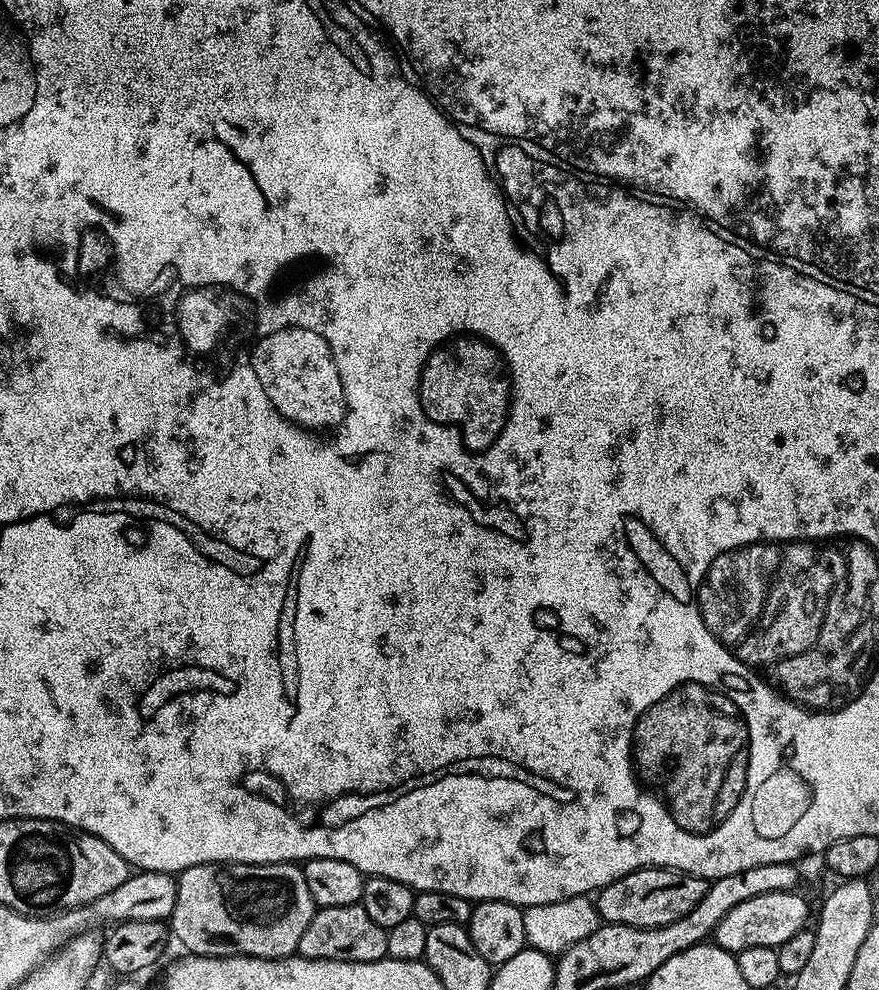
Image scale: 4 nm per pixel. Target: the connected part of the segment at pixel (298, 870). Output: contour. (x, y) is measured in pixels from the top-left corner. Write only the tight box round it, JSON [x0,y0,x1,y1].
[170,862,318,960]

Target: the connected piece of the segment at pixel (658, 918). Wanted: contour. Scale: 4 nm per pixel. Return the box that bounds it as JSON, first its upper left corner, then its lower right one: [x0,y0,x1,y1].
[594,868,709,928]

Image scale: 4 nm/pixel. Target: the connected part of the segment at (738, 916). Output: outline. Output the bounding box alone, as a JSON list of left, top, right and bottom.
[714,891,808,954]

